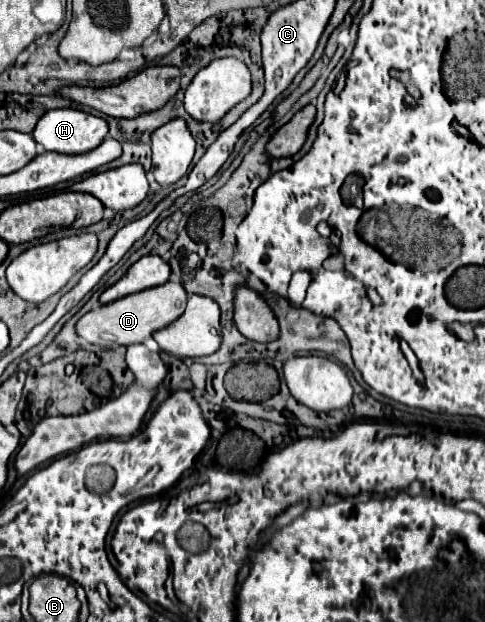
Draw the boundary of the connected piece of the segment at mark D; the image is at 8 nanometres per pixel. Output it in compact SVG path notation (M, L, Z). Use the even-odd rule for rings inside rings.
M169 280L161 286L147 288L137 294L119 298L117 302L109 302L109 304L101 304L99 308L93 308L83 318L79 318L75 332L79 338L83 338L91 344L101 344L101 346L105 346L105 340L109 340L109 338L121 346L139 344L145 338L149 338L155 330L165 328L167 324L177 320L183 314L185 304L187 304L187 292L183 290L181 282Z

